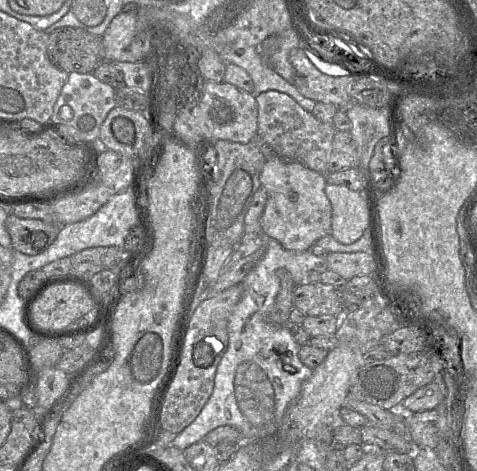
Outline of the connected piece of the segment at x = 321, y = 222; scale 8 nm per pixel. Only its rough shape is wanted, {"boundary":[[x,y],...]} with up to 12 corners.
{"boundary":[[268,156],[262,231],[306,251],[332,234],[326,178]]}

